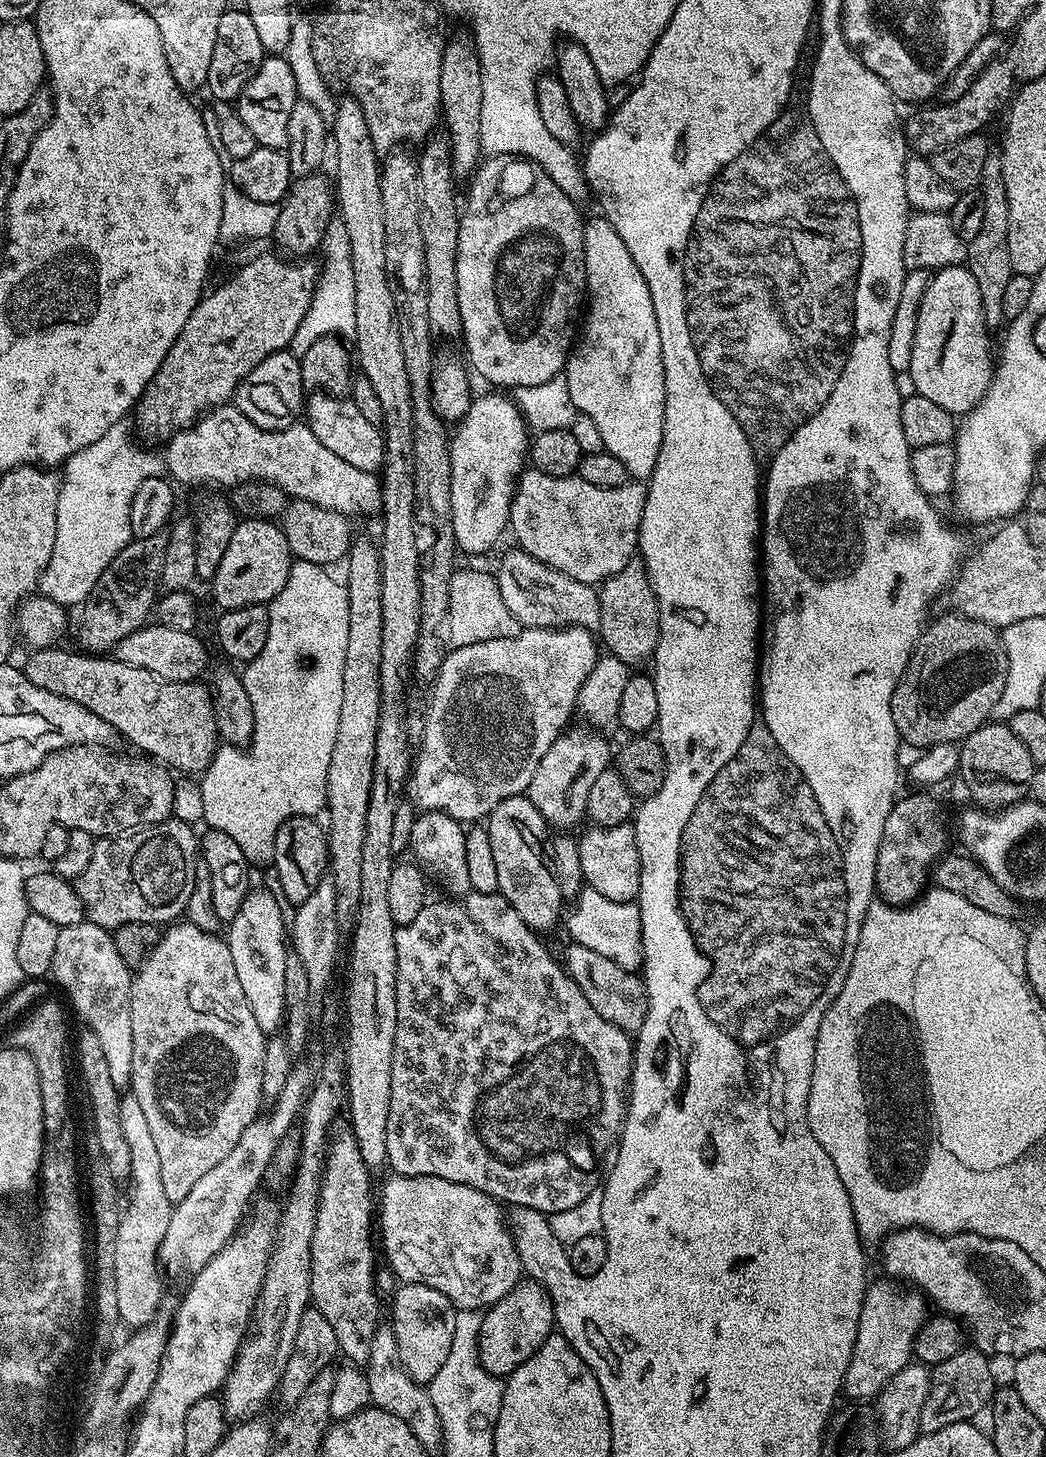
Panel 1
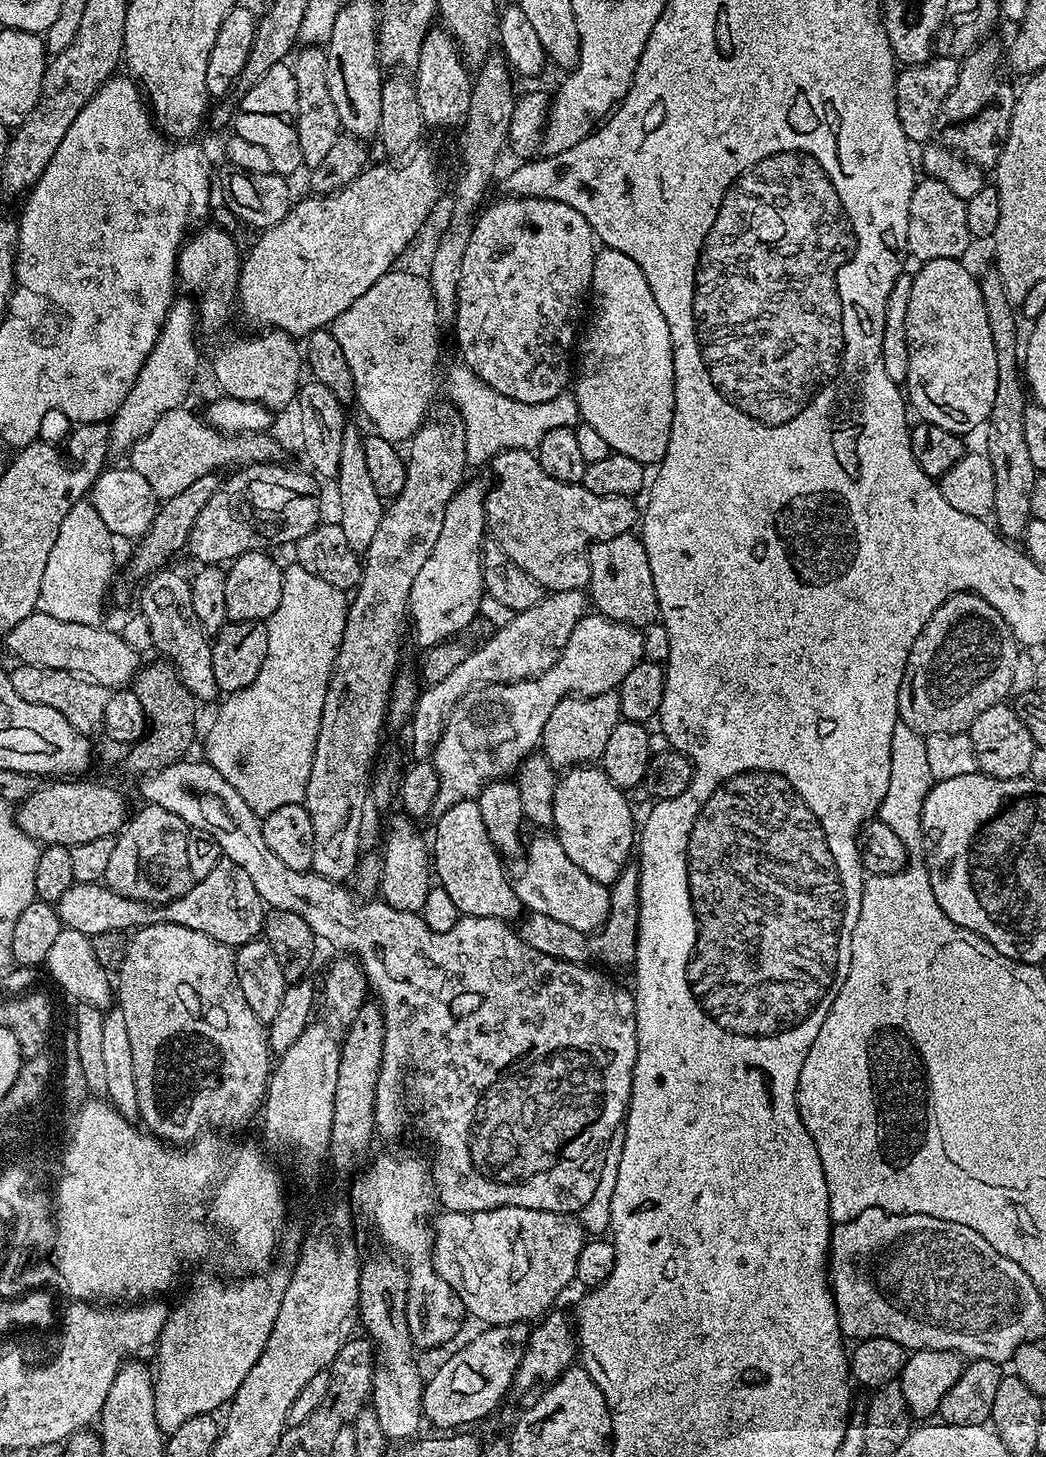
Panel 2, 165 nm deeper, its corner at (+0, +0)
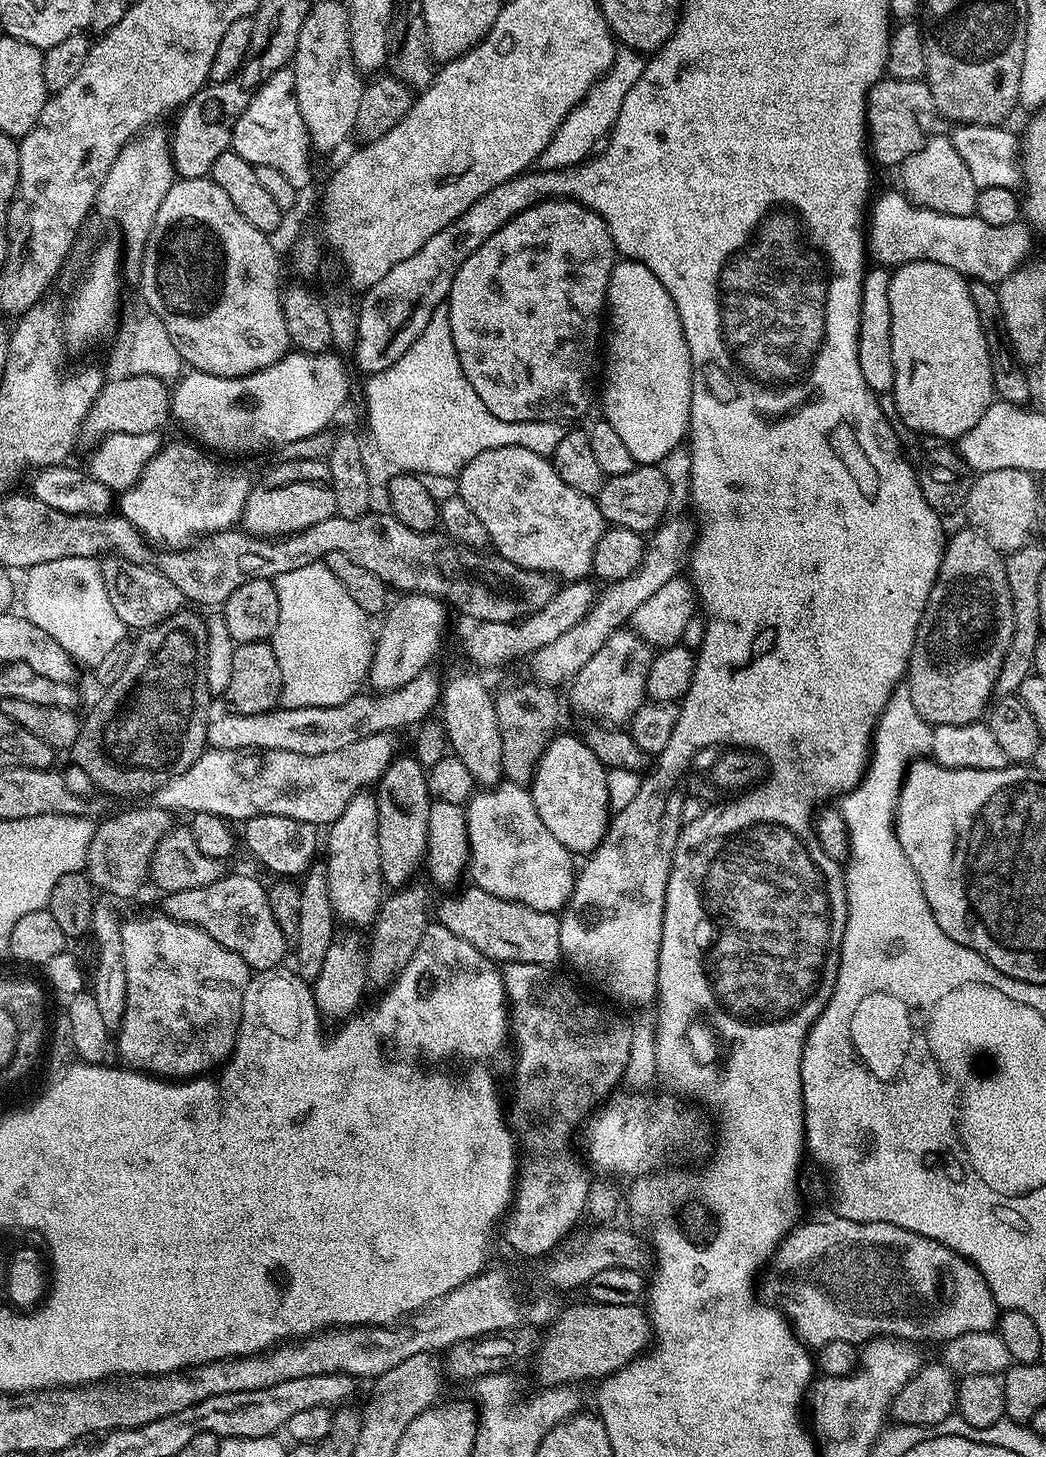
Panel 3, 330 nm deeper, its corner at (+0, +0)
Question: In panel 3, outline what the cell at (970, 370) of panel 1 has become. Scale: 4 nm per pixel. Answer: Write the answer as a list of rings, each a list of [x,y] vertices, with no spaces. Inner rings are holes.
[[[938,262],[901,264],[892,272],[890,282],[890,350],[894,354],[890,399],[896,403],[900,420],[910,431],[941,436],[944,442],[966,435],[994,399],[990,350],[968,286],[965,276],[950,270],[950,266],[938,266]]]

